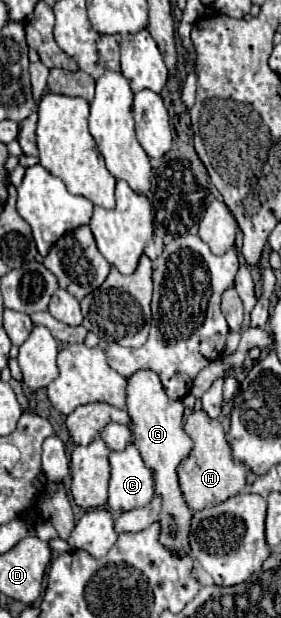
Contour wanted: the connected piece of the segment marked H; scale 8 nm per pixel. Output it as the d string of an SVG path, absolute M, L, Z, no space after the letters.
M203 409L191 411L191 415L185 419L183 425L185 433L193 441L193 449L185 461L179 463L177 473L179 473L179 483L181 491L185 495L187 505L193 511L205 509L211 503L221 503L237 493L241 493L247 485L247 467L241 461L235 461L231 455L231 447L225 439L225 431L217 419L209 419Z

